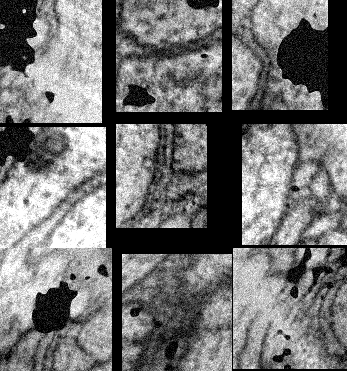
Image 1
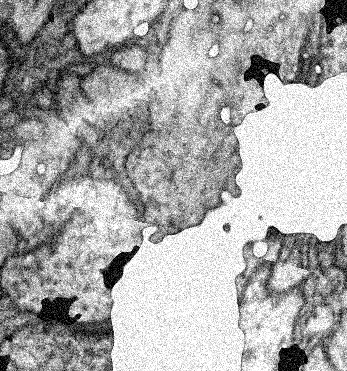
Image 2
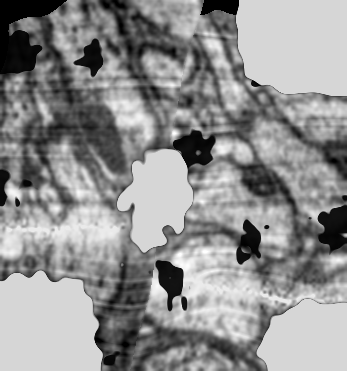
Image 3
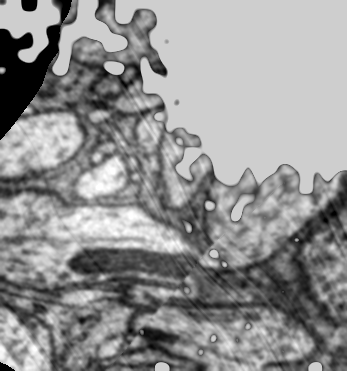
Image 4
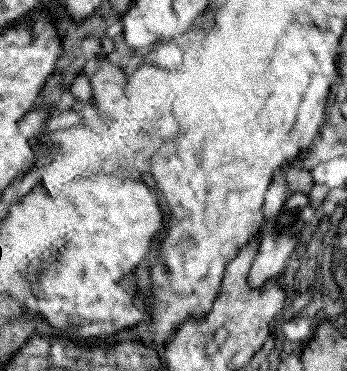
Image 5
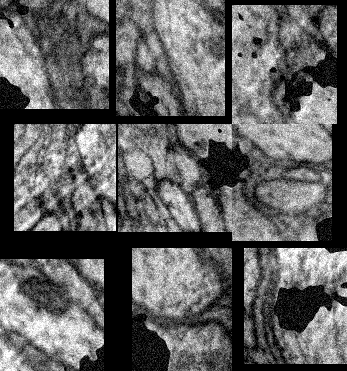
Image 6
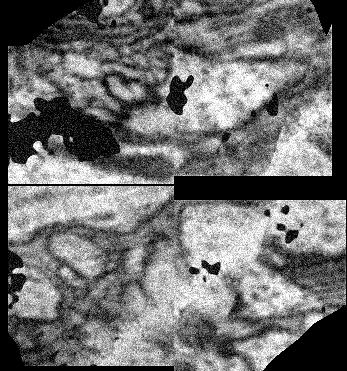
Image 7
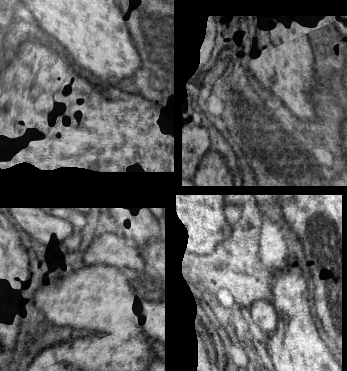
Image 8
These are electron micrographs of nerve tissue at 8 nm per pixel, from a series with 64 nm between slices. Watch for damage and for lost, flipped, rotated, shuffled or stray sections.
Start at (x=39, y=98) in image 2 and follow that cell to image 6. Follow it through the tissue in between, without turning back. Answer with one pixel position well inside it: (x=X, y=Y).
(x=144, y=59)

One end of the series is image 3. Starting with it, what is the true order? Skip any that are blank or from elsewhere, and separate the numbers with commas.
3, 8, 4, 7, 6, 1, 5, 2

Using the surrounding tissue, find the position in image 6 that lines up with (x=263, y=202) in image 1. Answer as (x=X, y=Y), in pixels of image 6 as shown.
(x=203, y=90)

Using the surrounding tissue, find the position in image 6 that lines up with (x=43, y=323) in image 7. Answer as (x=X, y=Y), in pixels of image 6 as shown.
(x=327, y=131)

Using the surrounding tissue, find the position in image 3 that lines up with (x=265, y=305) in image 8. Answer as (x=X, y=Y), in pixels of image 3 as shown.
(x=55, y=194)

